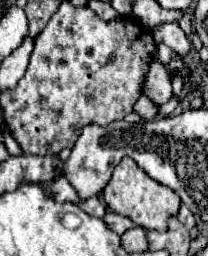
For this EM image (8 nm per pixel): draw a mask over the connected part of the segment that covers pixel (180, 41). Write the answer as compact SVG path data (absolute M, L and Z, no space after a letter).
M176 22L156 24L150 32L152 32L156 44L166 44L166 46L170 46L176 54L180 54L180 56L186 56L186 54L188 54L190 42L188 42L186 34L182 32L182 28L180 28Z

